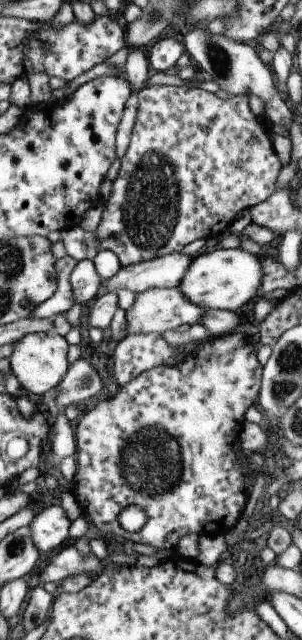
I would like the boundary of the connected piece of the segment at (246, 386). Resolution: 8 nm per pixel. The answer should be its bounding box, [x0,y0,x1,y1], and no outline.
[71,330,262,551]

